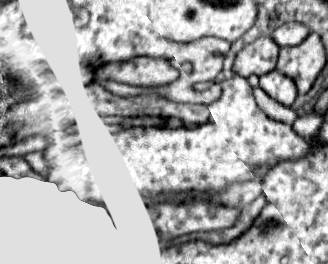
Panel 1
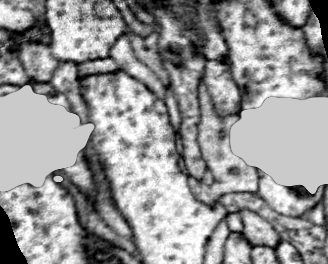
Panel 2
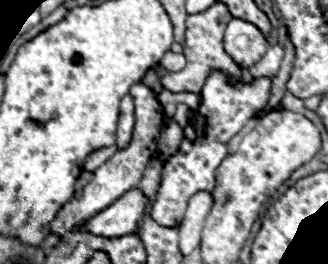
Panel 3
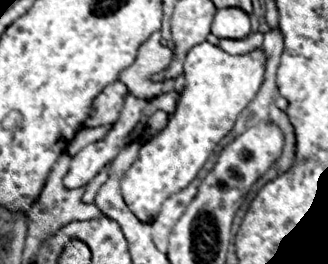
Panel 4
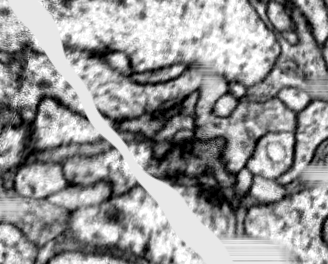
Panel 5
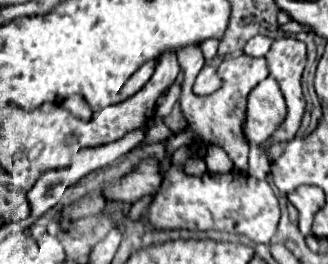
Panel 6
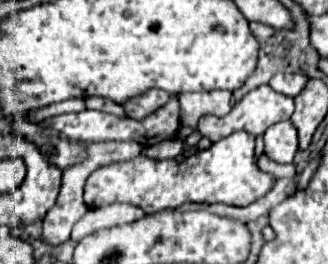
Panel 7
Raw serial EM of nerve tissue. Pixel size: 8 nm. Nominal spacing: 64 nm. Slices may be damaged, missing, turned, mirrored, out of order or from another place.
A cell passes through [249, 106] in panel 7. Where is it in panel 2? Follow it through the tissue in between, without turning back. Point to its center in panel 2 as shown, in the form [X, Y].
[257, 233]

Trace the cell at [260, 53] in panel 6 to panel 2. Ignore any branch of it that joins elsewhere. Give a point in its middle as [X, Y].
[291, 261]

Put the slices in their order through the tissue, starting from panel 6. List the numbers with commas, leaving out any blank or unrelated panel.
6, 5, 3, 7, 4, 1, 2

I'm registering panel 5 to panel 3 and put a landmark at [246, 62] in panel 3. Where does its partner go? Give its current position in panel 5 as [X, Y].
[261, 162]

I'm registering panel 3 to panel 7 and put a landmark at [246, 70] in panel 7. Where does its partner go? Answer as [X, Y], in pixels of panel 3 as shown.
[166, 18]

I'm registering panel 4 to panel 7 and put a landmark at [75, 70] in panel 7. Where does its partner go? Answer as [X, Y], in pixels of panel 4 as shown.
[39, 140]

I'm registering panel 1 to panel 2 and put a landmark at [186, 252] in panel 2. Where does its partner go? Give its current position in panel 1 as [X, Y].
[268, 129]

